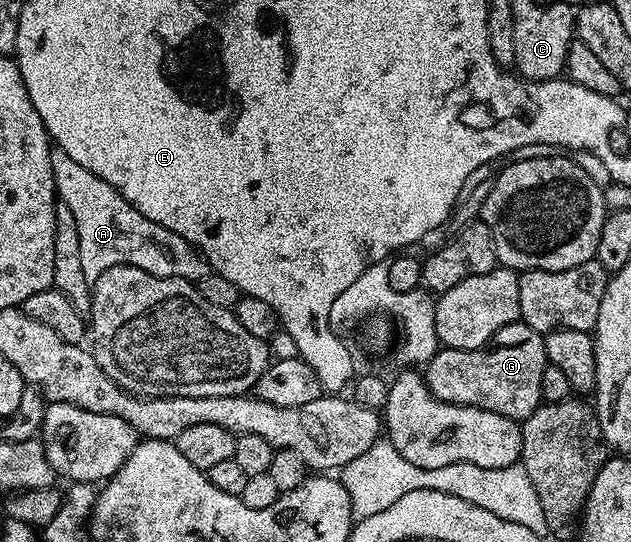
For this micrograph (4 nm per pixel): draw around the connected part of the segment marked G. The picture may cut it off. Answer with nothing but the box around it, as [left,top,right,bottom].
[422,321,549,420]

